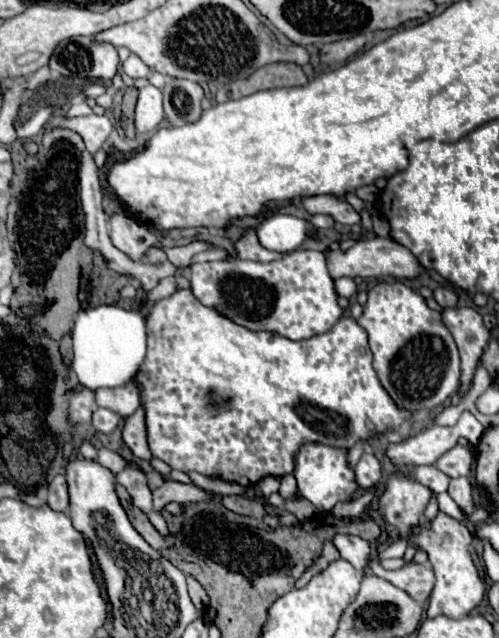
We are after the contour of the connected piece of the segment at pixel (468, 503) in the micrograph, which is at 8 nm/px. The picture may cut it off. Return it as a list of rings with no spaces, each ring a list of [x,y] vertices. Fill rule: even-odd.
[[[452,478],[448,494],[452,496],[452,500],[460,506],[464,514],[472,514],[476,510],[474,498],[472,498],[472,484],[468,478]]]

